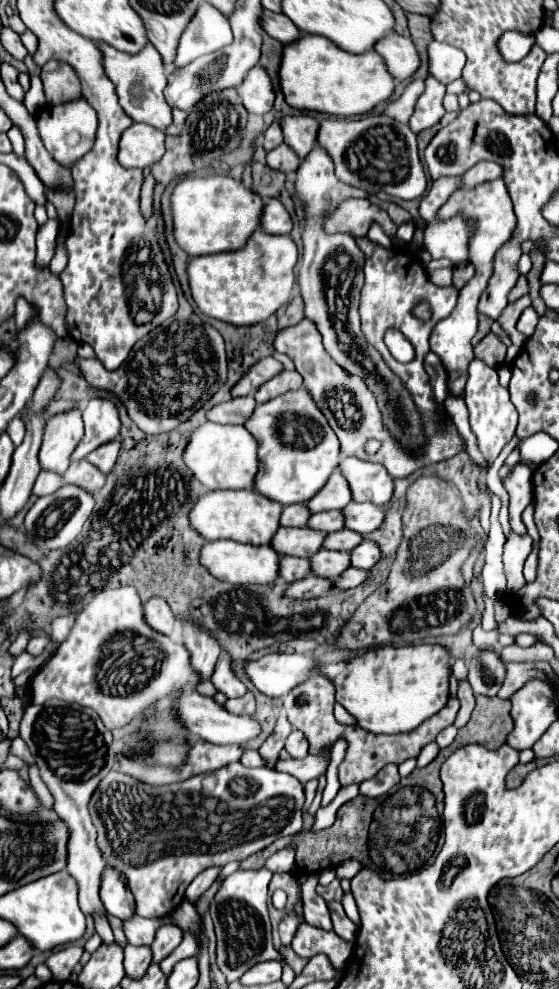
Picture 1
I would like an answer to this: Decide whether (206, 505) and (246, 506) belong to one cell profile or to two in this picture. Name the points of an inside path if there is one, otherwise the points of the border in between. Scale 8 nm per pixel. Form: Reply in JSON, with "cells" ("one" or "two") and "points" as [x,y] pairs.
{"cells":"one","points":[[226,508]]}

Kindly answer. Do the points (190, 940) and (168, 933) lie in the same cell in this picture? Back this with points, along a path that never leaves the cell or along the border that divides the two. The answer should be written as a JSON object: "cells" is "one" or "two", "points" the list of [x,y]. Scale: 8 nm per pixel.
{"cells":"two","points":[[158,964],[161,960],[163,960],[164,957],[168,956],[168,953],[171,953],[183,941],[184,932]]}

